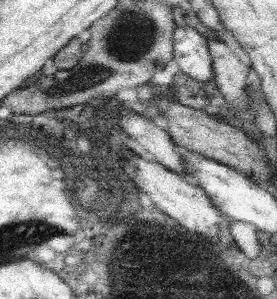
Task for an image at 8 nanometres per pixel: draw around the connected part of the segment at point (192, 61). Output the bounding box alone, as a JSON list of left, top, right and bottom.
[171,25,211,82]

